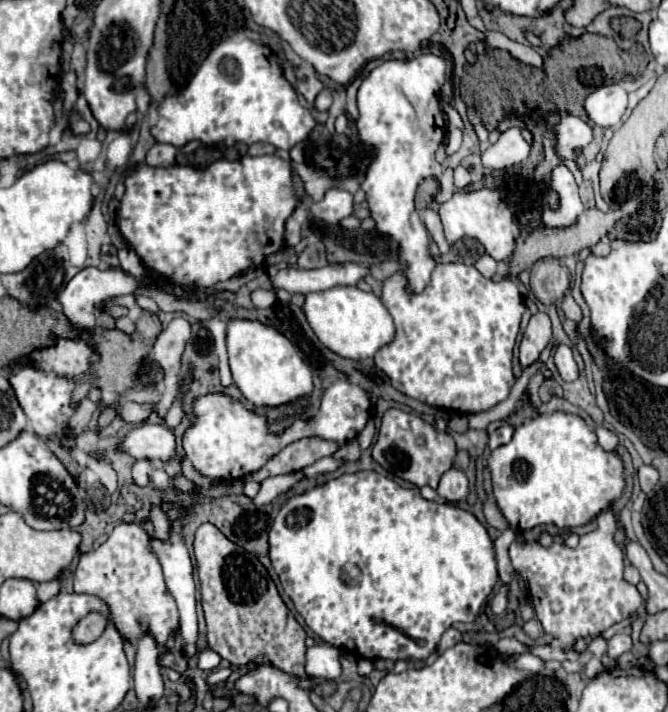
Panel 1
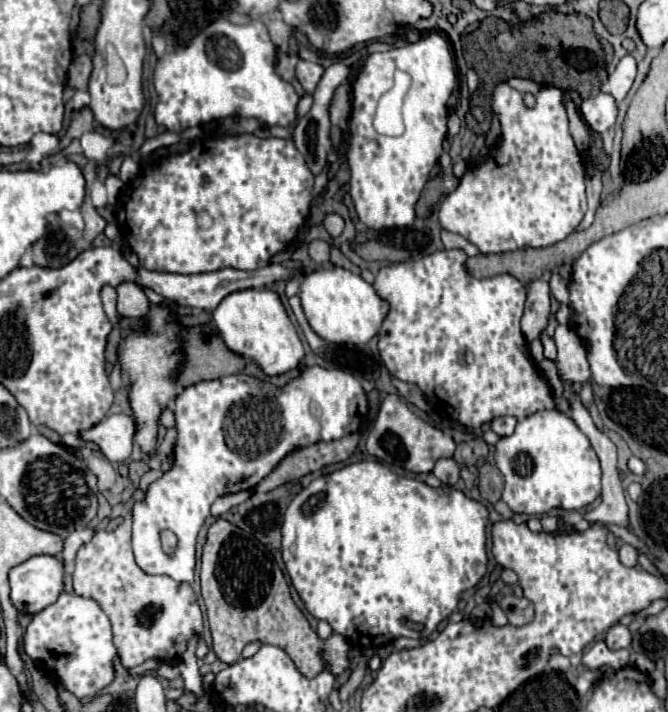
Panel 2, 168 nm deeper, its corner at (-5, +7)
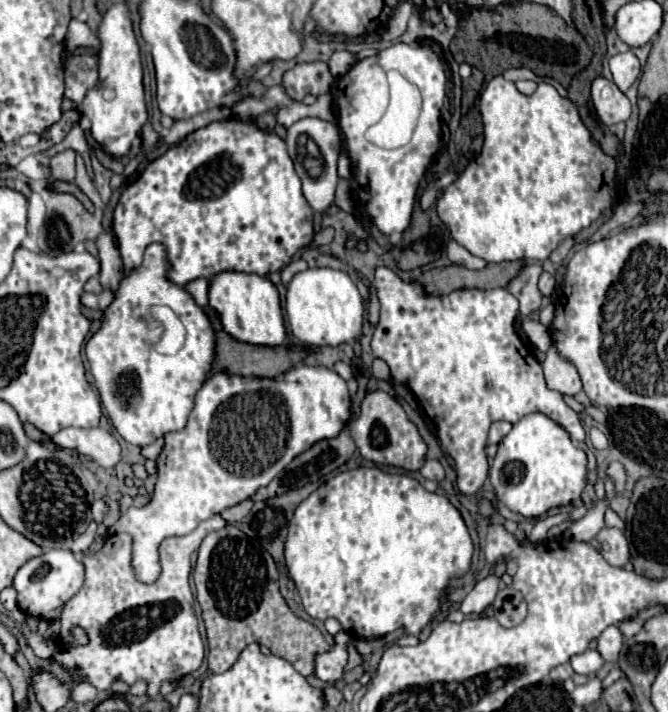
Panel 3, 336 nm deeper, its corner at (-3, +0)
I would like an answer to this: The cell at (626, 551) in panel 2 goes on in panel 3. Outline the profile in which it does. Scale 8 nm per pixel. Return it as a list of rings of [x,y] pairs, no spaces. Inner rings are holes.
[[[602,529],[598,533],[598,541],[602,545],[600,553],[604,555],[604,559],[610,563],[610,565],[616,565],[616,567],[624,567],[626,563],[630,563],[630,551],[628,551],[628,541],[626,537],[622,535],[622,531],[618,529]]]

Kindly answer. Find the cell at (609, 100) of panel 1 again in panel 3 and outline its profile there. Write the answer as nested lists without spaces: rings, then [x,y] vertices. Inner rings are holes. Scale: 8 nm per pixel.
[[[632,51],[618,53],[610,57],[610,71],[614,77],[614,83],[622,93],[628,91],[628,87],[638,79],[640,75],[640,61]]]

